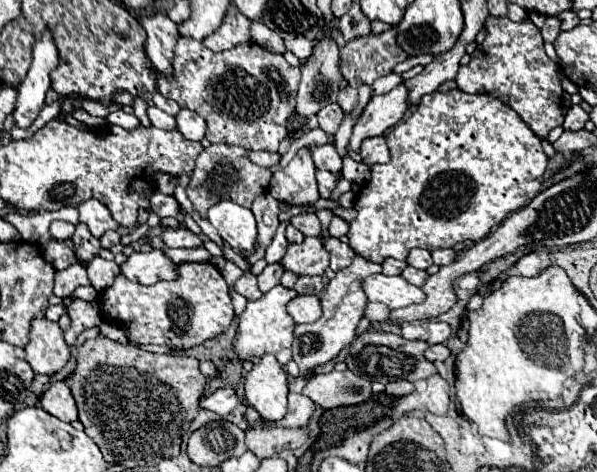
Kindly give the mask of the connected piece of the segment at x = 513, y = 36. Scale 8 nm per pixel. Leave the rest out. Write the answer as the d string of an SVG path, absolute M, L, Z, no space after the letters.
M489 17L487 39L477 45L471 61L459 67L457 87L465 93L487 93L509 105L523 123L539 137L545 139L551 129L563 123L563 89L557 77L557 63L553 63L543 49L543 37L533 21L515 23L507 17Z

